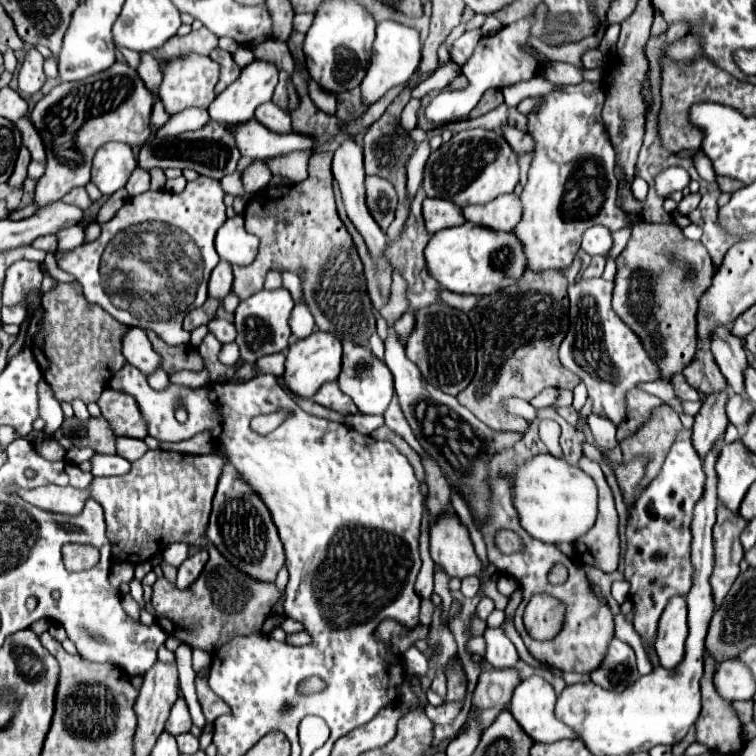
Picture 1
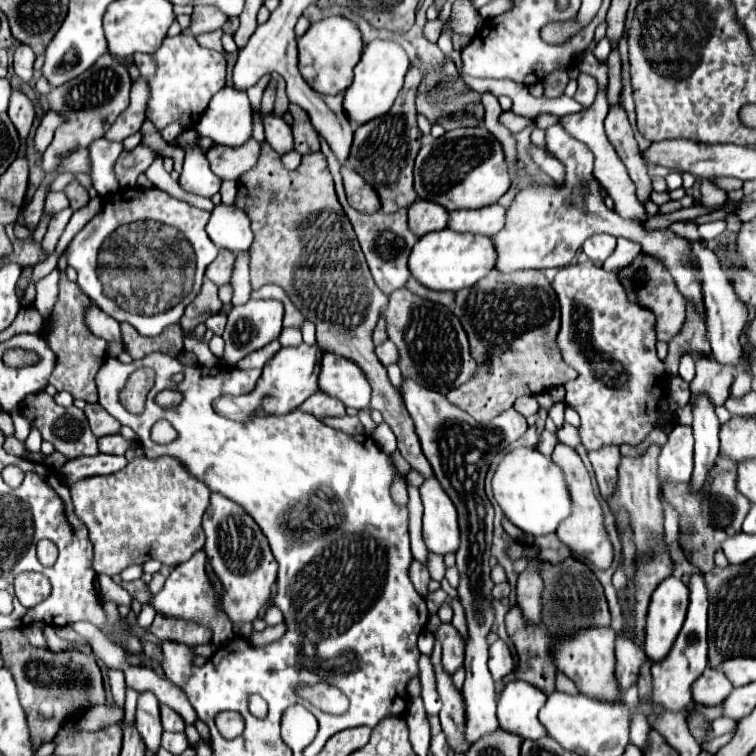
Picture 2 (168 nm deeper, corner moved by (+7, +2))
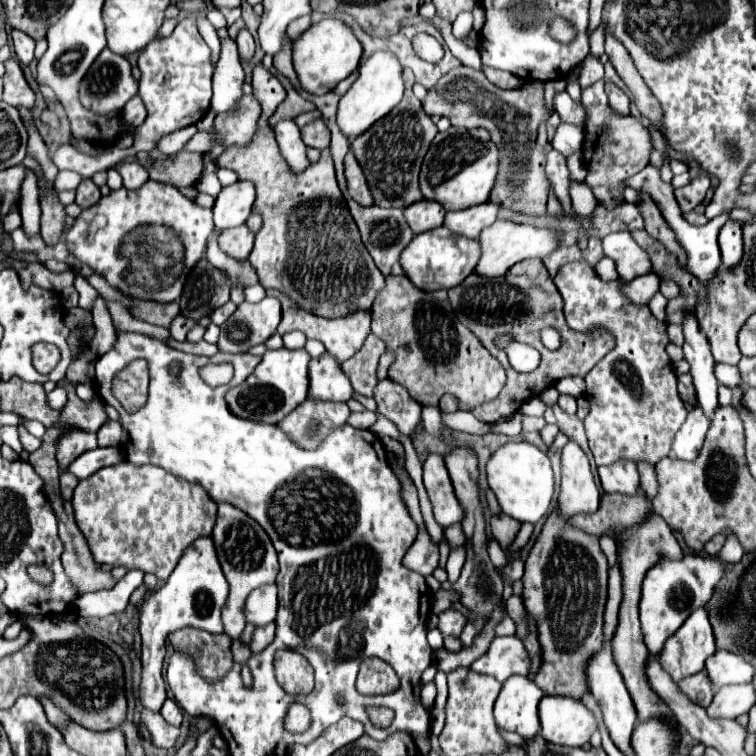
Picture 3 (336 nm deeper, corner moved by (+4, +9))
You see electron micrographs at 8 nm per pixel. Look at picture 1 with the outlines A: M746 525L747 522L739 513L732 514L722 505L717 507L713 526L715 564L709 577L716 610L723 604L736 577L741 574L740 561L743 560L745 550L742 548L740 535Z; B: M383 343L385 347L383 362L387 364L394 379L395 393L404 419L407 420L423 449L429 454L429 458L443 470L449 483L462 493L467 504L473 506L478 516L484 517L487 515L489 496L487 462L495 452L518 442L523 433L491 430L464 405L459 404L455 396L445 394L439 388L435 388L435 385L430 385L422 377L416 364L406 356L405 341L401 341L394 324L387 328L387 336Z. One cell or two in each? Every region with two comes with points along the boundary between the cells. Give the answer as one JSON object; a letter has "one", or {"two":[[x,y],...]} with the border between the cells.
{"A":"one","B":"one"}

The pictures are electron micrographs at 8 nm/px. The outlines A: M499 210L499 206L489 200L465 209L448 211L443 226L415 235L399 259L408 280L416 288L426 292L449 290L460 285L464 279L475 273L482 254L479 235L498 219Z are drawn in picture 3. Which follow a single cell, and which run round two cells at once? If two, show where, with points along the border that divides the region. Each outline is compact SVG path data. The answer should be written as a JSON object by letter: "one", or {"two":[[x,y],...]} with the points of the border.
{"A":{"two":[[443,226],[464,237],[478,238]]}}

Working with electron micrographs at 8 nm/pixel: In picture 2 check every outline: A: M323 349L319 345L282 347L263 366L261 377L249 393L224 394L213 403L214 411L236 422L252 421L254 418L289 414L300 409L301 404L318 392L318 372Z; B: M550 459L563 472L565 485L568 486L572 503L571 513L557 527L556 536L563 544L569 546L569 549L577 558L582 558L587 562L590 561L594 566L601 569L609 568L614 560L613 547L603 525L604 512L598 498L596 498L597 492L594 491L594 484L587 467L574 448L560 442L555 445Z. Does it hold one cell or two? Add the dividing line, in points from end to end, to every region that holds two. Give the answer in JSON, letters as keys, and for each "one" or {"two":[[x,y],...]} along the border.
{"A":"one","B":"one"}

